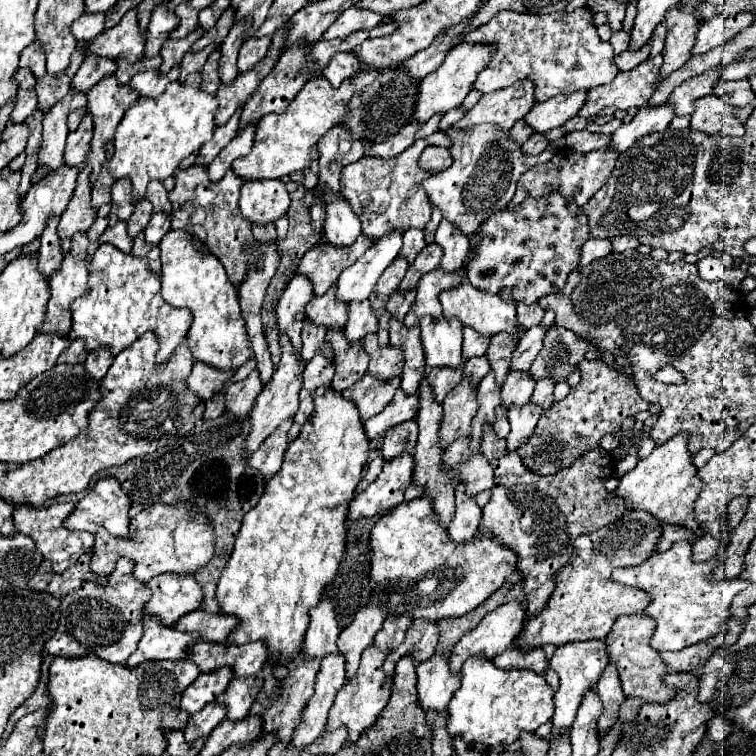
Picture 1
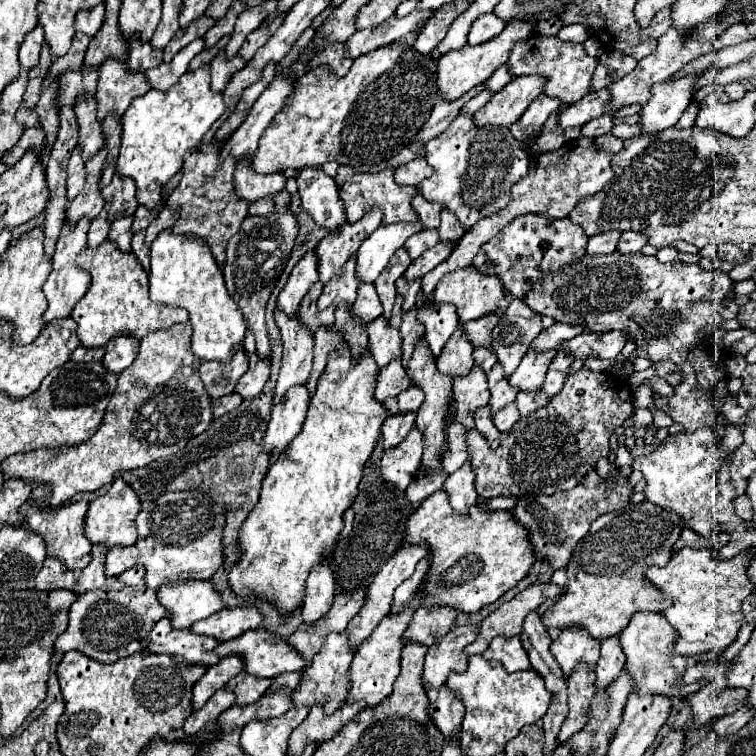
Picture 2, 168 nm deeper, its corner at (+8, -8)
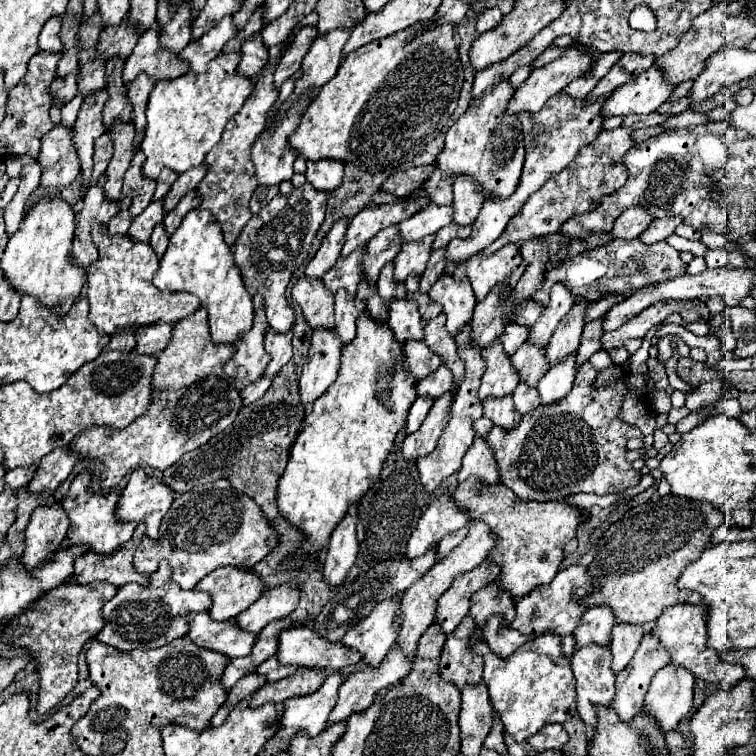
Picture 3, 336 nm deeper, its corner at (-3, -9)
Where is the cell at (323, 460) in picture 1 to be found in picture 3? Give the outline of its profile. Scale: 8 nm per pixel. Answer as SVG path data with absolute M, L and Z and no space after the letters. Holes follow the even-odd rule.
M363 312L357 320L357 336L343 346L339 376L331 384L331 388L327 388L327 392L313 402L313 410L303 422L303 430L299 432L291 448L287 468L279 480L279 512L301 532L305 532L305 542L301 550L283 566L295 568L303 562L303 558L309 556L311 550L321 552L329 544L331 532L343 520L349 506L357 504L377 480L381 466L393 446L393 440L397 432L405 426L409 408L417 398L415 386L415 376L409 370L405 372L403 368L403 344L397 344L395 334L387 324L381 324L373 320L367 312Z

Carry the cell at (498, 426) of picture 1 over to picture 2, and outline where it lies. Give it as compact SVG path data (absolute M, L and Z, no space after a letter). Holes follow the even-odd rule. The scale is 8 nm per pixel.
M510 403L504 409L500 409L494 415L494 425L496 425L498 431L508 431L516 421L518 421L518 411L516 411L516 405L514 403Z

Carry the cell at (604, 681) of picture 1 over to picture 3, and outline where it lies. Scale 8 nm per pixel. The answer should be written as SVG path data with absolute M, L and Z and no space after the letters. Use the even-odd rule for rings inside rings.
M615 624L613 626L613 640L611 640L611 652L613 652L613 672L621 672L631 656L635 654L635 648L639 646L639 640L643 638L645 630L639 624Z

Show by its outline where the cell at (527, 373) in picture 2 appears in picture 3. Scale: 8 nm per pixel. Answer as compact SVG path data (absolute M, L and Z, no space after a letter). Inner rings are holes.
M577 296L571 310L561 320L559 328L555 330L555 336L551 336L551 340L547 344L547 358L551 364L557 364L563 356L569 356L571 352L575 352L579 348L589 304L591 302L587 298Z

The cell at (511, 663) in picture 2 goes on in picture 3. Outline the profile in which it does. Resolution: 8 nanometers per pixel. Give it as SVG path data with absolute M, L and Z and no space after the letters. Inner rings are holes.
M495 614L487 620L487 624L483 624L481 632L483 632L483 640L489 644L491 652L495 652L501 658L507 658L519 646L523 646L527 640L531 640L531 636L525 636L525 634L517 632L515 628L509 628L501 622L503 622L503 616Z

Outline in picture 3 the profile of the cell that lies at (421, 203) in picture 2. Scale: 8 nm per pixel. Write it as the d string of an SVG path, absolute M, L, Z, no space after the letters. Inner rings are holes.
M433 162L433 166L435 166L433 174L423 182L423 186L427 186L427 192L429 192L429 202L451 204L451 200L453 200L453 180L443 176L437 162Z

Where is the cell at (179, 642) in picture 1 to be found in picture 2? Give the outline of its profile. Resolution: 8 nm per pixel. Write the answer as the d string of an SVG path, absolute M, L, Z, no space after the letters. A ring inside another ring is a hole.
M160 619L154 629L146 637L148 645L144 647L144 653L156 653L156 655L176 655L182 657L190 665L216 665L220 659L216 659L214 647L218 645L216 639L208 635L194 635L188 629L172 629L168 619Z

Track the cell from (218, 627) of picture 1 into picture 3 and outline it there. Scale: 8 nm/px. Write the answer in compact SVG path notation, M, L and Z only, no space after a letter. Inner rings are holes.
M281 584L277 588L265 590L263 596L255 604L251 604L251 608L235 618L235 622L241 628L259 634L269 622L287 618L297 608L299 596L301 588L297 584Z

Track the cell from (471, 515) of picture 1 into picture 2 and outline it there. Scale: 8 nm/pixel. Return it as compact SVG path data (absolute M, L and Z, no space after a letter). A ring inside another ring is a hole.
M466 461L458 471L454 471L446 481L444 481L444 491L448 493L448 501L450 507L456 513L468 513L470 507L474 507L478 503L478 495L472 483L472 469L470 463Z

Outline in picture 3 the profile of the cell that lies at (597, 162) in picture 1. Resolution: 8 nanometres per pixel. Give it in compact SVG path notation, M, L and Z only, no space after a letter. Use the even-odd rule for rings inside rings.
M615 128L615 130L603 130L593 144L583 148L579 156L559 174L555 174L543 188L533 192L523 208L511 218L511 224L507 226L507 232L499 236L491 246L487 246L481 252L497 252L509 242L521 244L523 240L529 240L531 236L545 236L555 234L563 222L573 218L575 214L583 214L593 210L603 196L609 196L617 192L627 182L627 168L623 166L623 156L629 148L633 148L633 132L631 128Z

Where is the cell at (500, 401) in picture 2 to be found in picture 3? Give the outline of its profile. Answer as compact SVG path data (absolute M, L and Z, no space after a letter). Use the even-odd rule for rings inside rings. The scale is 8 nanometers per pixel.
M529 342L521 344L521 348L513 354L513 366L519 370L521 382L537 386L537 382L549 370L545 346L537 346L537 344L529 344Z

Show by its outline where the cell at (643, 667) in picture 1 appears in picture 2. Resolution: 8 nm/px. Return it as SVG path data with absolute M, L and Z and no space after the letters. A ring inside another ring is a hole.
M636 613L628 627L618 635L622 651L626 655L624 669L632 675L632 693L638 695L664 695L670 699L682 699L700 689L700 683L686 685L682 681L684 669L690 665L688 657L678 657L672 651L672 643L676 641L676 631L668 625L662 613Z

